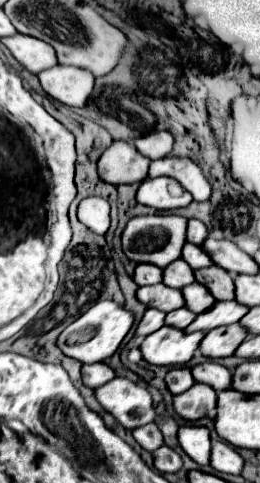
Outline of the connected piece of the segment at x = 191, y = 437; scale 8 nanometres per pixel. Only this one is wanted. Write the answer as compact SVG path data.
M182 426L178 430L182 450L200 466L210 464L210 432L204 426Z

